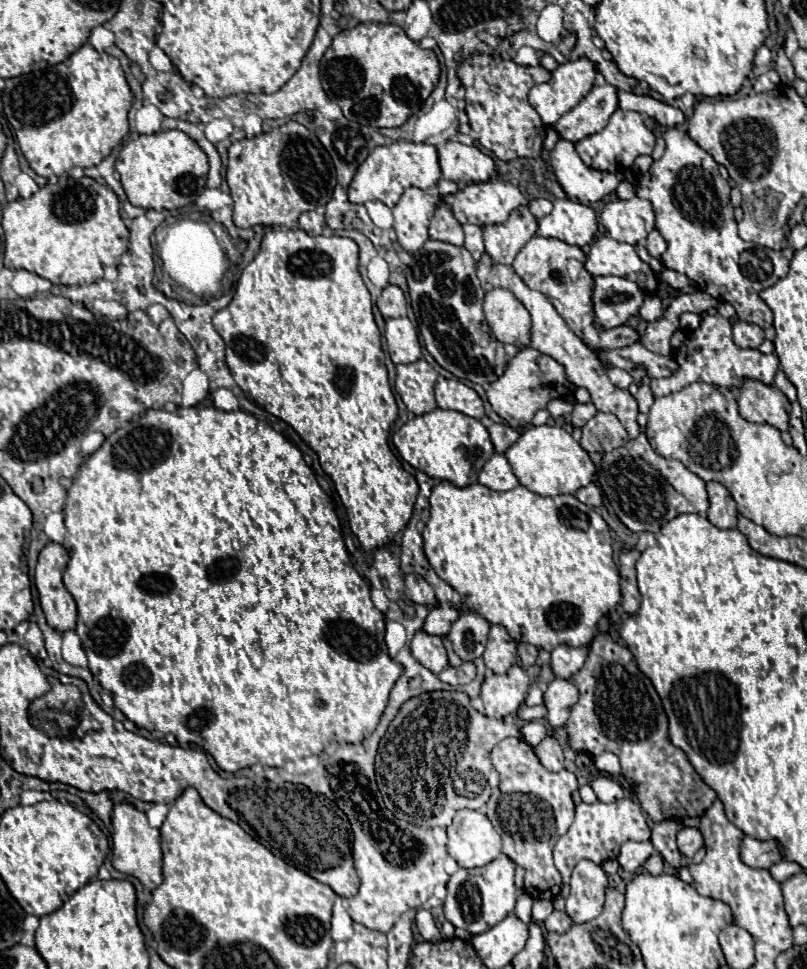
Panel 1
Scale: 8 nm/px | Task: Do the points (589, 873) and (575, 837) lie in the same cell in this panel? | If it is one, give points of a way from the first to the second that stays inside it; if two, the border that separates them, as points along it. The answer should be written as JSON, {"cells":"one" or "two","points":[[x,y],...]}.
{"cells":"two","points":[[566,899],[569,896],[569,881],[578,862],[591,860],[594,864],[601,865]]}

